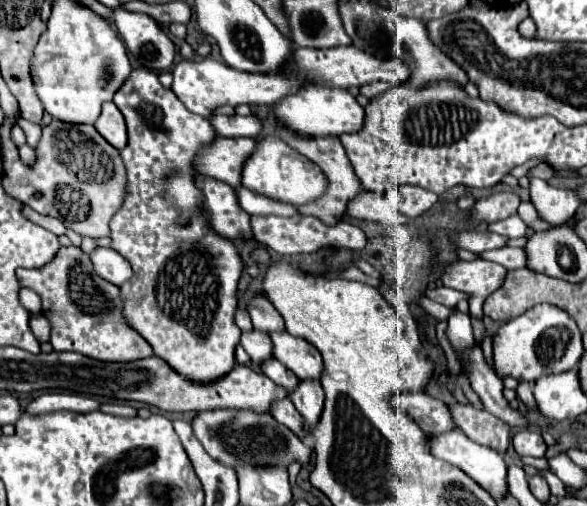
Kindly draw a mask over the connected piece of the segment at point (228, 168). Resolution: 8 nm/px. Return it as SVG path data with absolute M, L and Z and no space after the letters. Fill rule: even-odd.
M235 137L235 139L219 139L201 157L197 157L197 171L201 175L225 181L233 189L241 187L241 173L245 161L257 149L255 139Z

